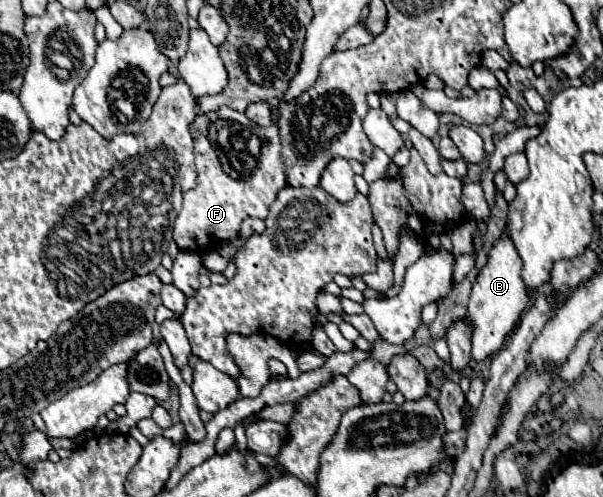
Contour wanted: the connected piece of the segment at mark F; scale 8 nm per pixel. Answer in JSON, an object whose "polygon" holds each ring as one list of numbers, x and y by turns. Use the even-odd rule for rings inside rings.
{"polygon":[[220,106,216,112,202,114,192,124,192,136,194,136,194,156,196,156,196,172,198,182,192,190,184,192,184,204,180,214,174,222,174,242,180,250,194,250,194,252,206,252,214,248,216,244,210,244,214,240,228,240,236,238,240,234,240,224,244,218,256,216,266,218,268,206,274,202,278,190,282,190,286,182,286,166,282,162,282,142,280,142,280,130,278,130,278,112,272,113,272,124,268,128,252,122,242,112,236,112,228,106],[252,136,258,136,260,150,252,154,248,150,248,142]]}

